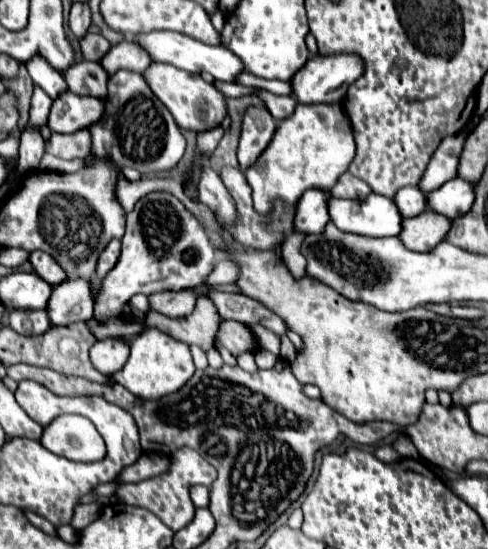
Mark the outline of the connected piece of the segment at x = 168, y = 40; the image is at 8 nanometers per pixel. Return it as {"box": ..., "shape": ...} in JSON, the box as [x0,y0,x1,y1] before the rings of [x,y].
{"box":[133,31,245,81],"shape":[[[149,31],[149,33],[139,33],[133,37],[133,41],[143,47],[149,57],[153,61],[161,61],[161,63],[169,63],[169,65],[175,65],[183,71],[189,71],[189,73],[201,73],[201,71],[207,71],[211,73],[215,79],[219,81],[235,81],[235,75],[245,71],[241,59],[231,53],[229,49],[217,45],[205,45],[201,41],[195,41],[183,33],[175,33],[175,31]]]}

